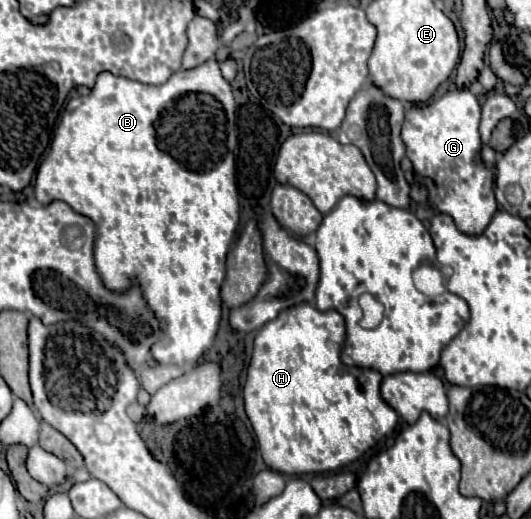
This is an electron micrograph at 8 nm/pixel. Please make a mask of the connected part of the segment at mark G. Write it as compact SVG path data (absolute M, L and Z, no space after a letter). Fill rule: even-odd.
M456 89L428 105L414 105L406 111L406 121L402 125L402 139L406 143L406 157L414 163L418 179L428 187L428 201L438 213L450 215L460 231L482 231L490 223L490 215L496 211L494 199L494 171L486 167L480 159L480 103L468 89Z

